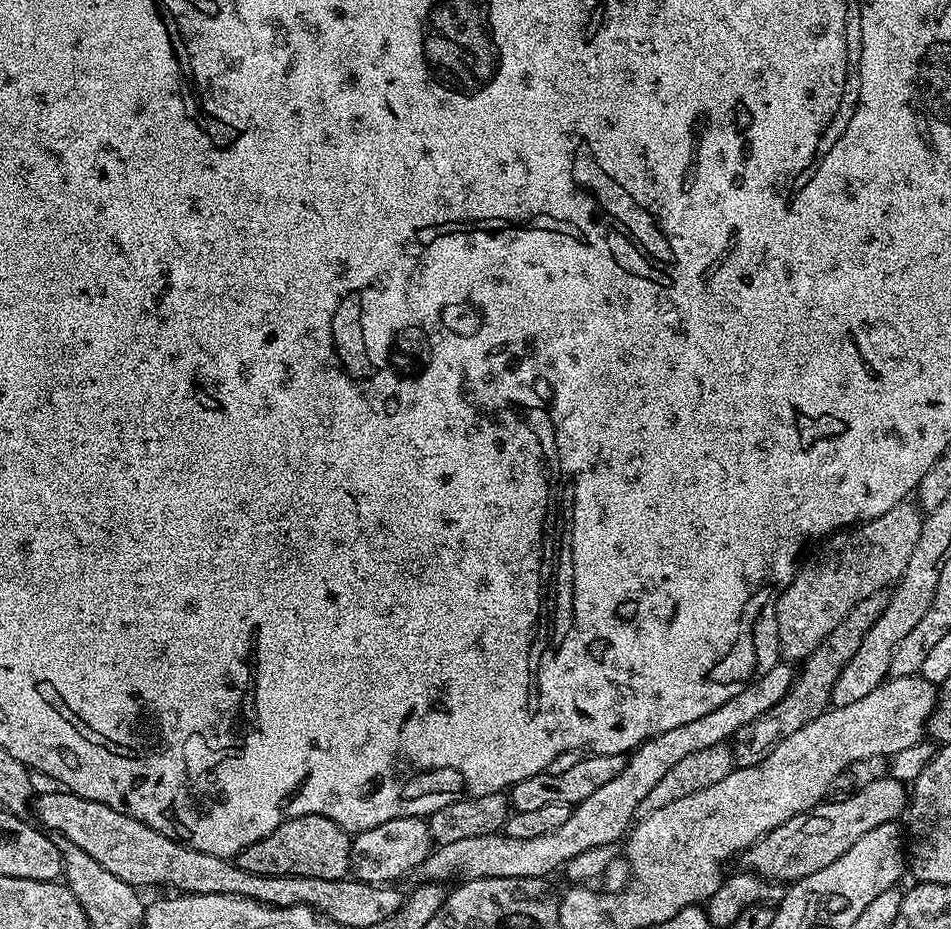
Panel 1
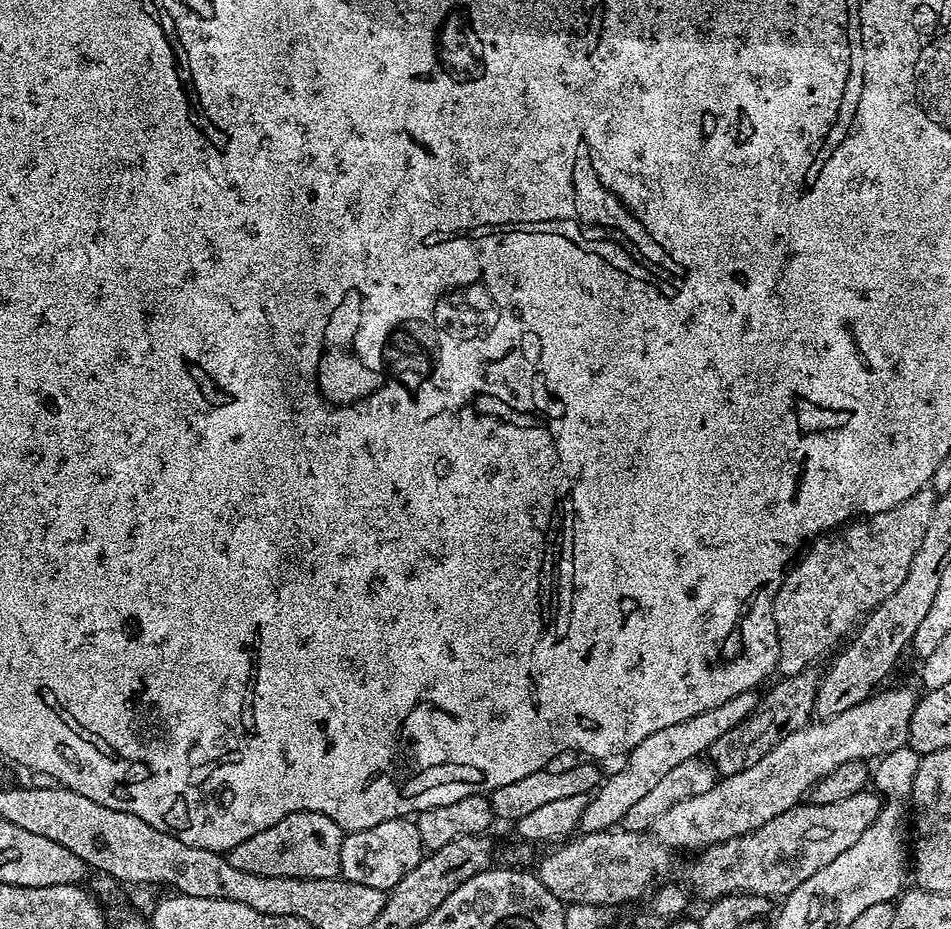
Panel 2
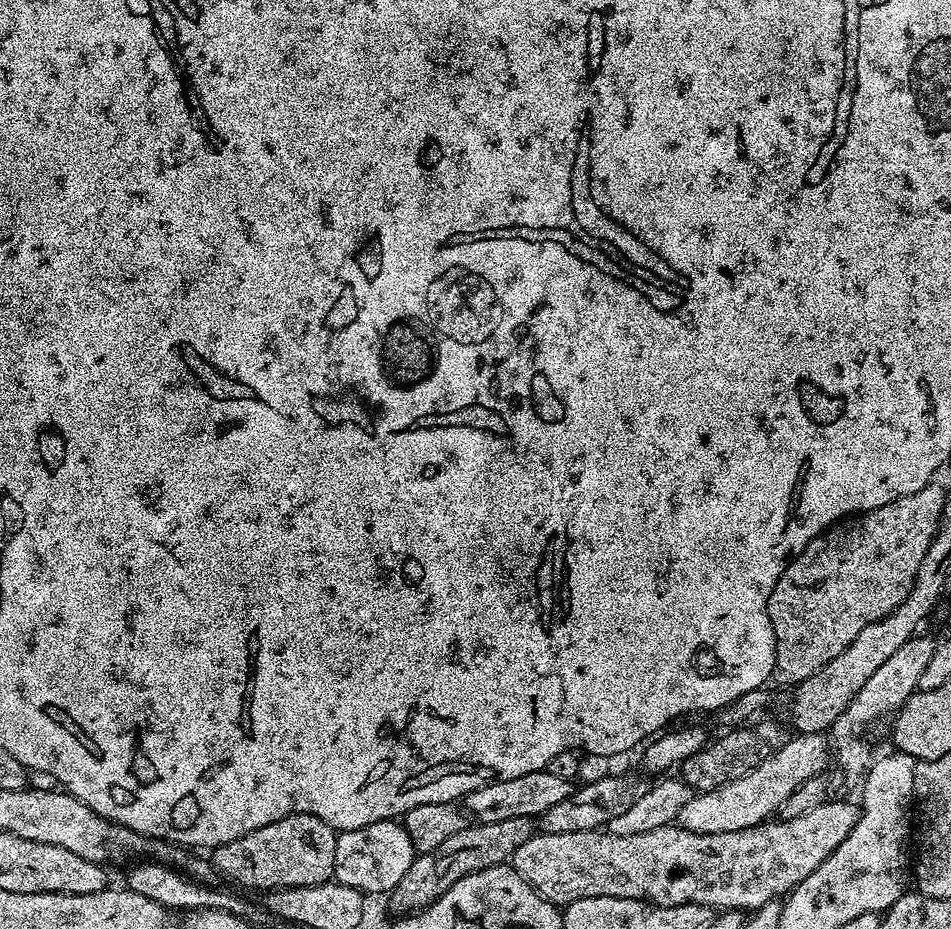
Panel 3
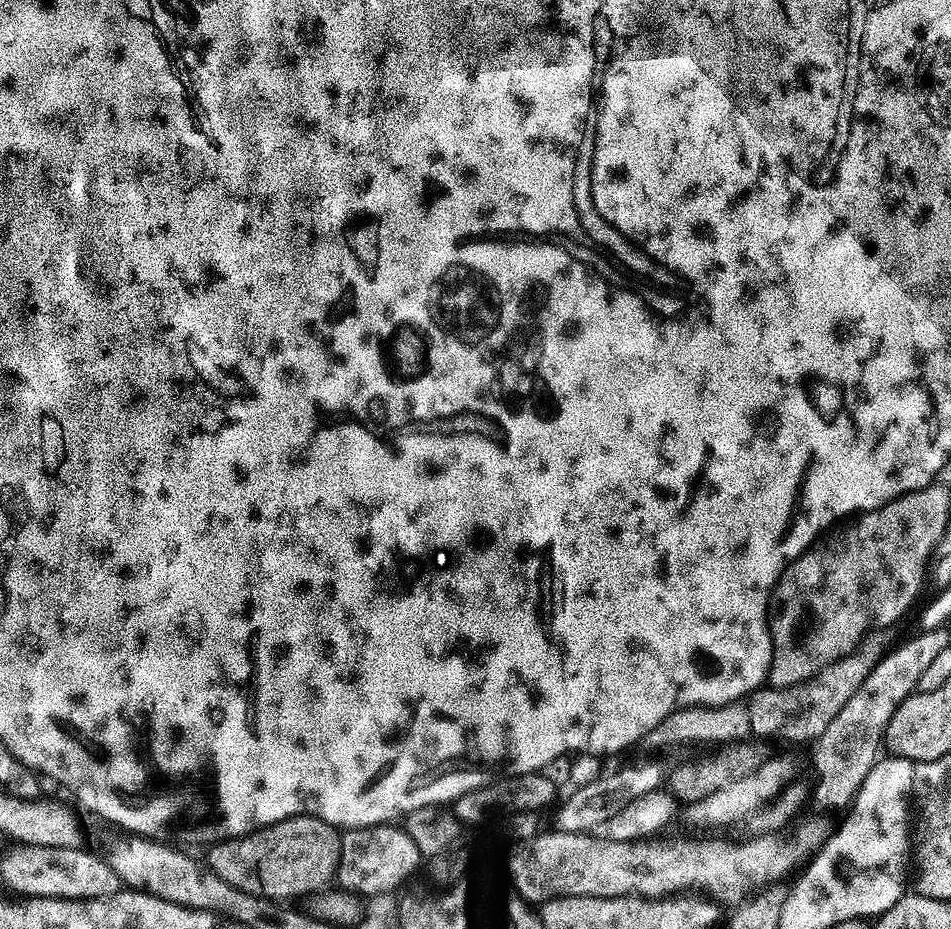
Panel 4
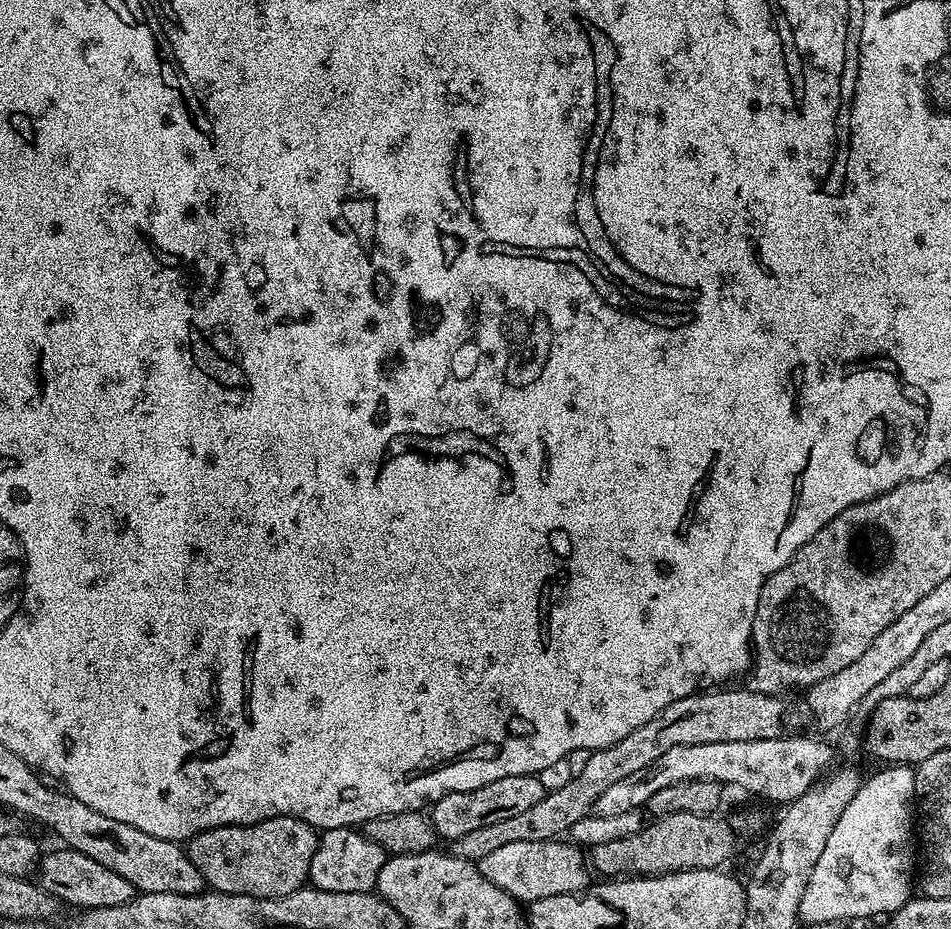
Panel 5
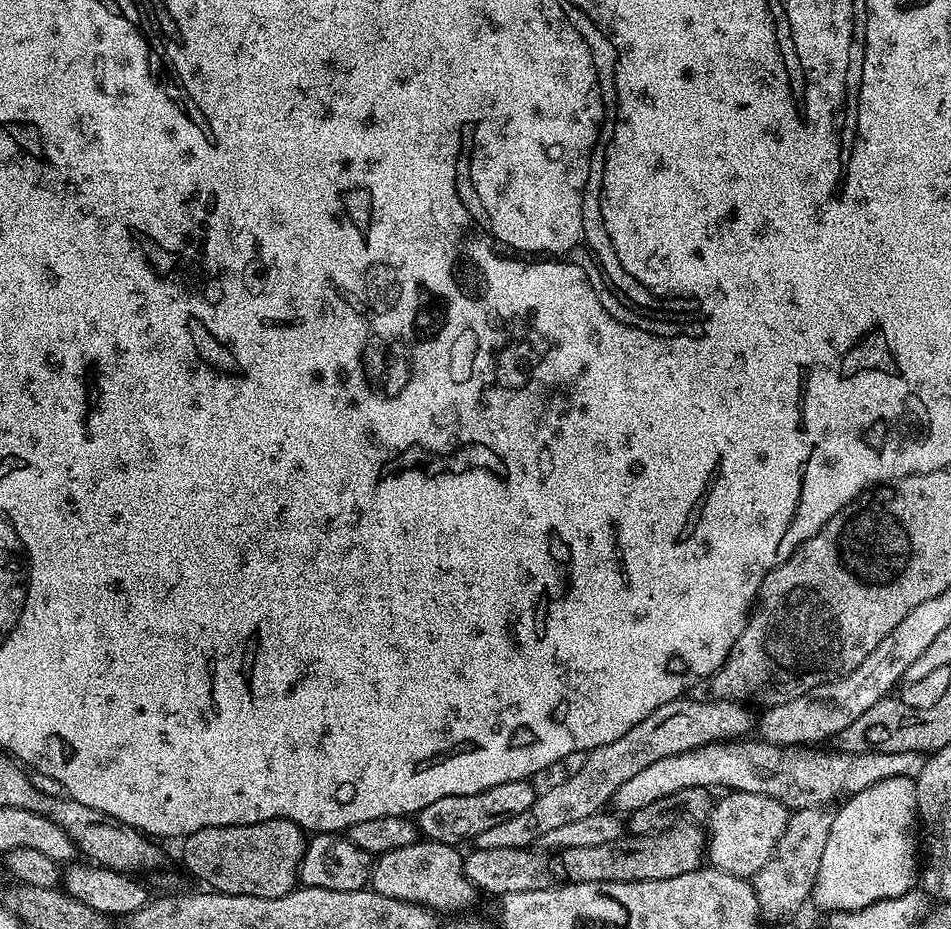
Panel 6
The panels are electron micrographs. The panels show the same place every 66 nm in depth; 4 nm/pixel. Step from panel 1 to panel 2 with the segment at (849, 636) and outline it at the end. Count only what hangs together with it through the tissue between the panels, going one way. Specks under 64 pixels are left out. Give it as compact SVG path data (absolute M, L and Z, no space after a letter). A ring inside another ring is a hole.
M815 667L799 672L797 676L785 676L777 679L777 684L767 693L761 695L758 706L734 730L722 734L714 746L710 746L706 753L707 759L721 777L742 774L742 770L750 770L754 762L764 757L782 738L802 730L813 719L816 711L816 691L820 685L821 673Z

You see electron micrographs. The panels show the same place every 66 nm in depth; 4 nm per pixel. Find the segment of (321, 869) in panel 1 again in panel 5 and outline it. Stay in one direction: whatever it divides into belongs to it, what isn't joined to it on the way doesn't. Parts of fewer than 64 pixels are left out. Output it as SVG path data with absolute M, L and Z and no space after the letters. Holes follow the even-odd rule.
M271 816L257 824L206 830L187 841L186 851L209 889L235 896L257 896L260 900L278 900L309 883L308 871L317 839L317 829L305 820Z

